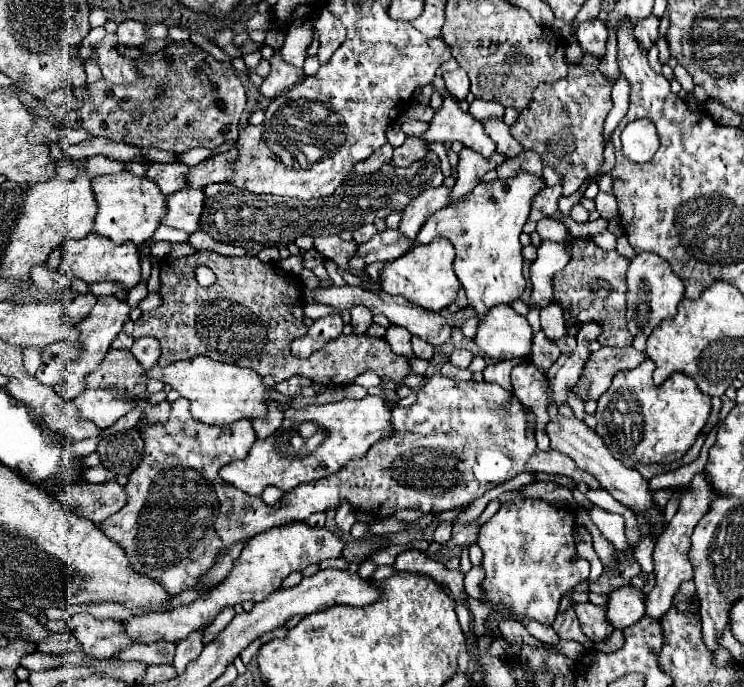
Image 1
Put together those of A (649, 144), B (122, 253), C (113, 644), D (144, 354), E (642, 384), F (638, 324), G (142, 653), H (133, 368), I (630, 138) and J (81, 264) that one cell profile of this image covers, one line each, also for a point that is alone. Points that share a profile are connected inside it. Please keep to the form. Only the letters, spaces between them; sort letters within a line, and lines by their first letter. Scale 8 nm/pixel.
A I
B J
C
D
E
F
G
H

